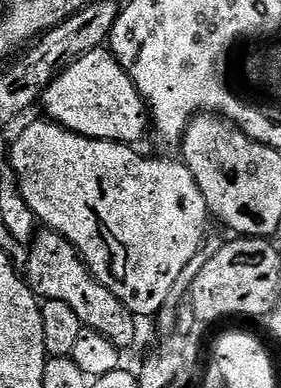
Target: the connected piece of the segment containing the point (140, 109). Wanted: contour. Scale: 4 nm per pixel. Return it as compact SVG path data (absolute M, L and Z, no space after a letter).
M100 47L89 51L84 57L77 58L73 64L55 78L55 82L43 92L41 109L46 116L61 127L73 131L77 135L85 135L102 141L118 141L120 143L136 143L149 129L149 114L142 95L137 91L133 79L129 79L121 63L106 48Z

